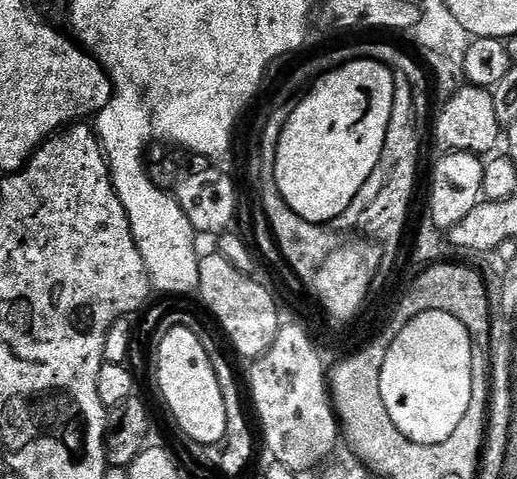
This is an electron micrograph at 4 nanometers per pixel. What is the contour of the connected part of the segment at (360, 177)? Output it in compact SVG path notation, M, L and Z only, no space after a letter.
M357 59L331 68L293 105L276 150L275 180L284 202L300 218L309 224L329 225L341 218L356 194L360 194L360 186L368 182L380 162L388 118L392 118L392 106L396 102L394 92L396 76L389 67L378 60Z

